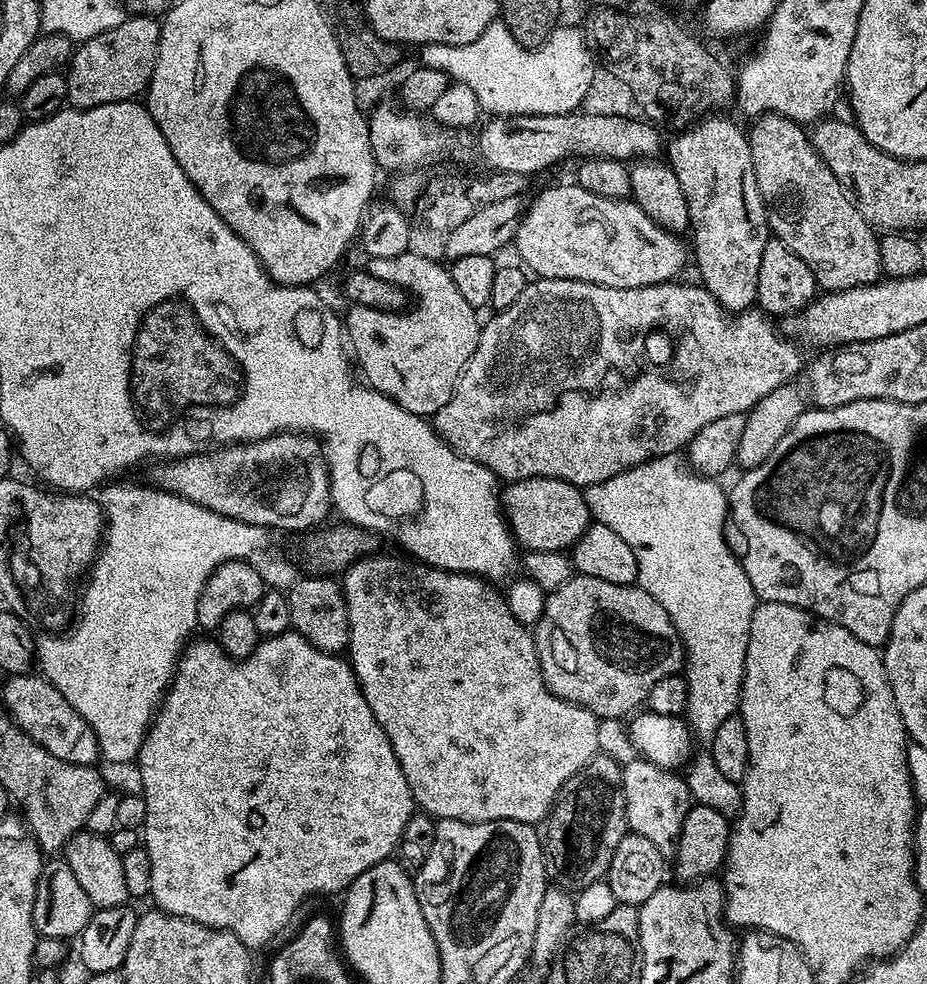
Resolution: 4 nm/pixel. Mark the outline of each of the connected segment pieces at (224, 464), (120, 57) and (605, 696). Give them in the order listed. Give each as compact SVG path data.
M277 432L261 440L216 446L195 456L156 462L151 468L155 487L259 528L304 532L323 525L328 512L330 516L333 511L324 449L311 434Z
M132 14L114 30L106 30L94 38L83 41L73 51L70 63L66 68L68 82L68 104L74 108L93 108L106 106L119 100L130 100L147 93L148 84L154 74L154 62L158 58L158 42L160 41L161 21L154 16Z
M579 574L571 576L566 582L566 586L558 586L558 590L545 595L544 609L540 619L534 625L534 639L536 642L536 653L540 659L540 669L548 689L558 698L562 698L566 702L574 702L578 706L590 710L604 722L616 720L619 716L631 717L647 701L650 689L656 683L662 682L662 678L670 678L677 675L686 664L686 645L680 639L680 629L674 626L672 613L666 611L663 604L659 604L656 597L648 593L648 589L639 587L636 584L602 582L602 578L590 578L589 576L581 576Z

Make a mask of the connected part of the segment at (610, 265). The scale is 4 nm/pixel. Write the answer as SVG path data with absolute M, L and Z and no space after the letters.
M575 182L568 184L556 184L553 188L548 188L536 201L529 203L524 209L524 216L520 219L520 225L516 231L516 239L514 241L514 249L521 256L525 269L531 270L537 277L553 280L554 278L562 278L563 280L581 280L582 282L594 282L595 284L605 284L606 286L614 286L615 288L641 288L642 286L654 286L655 284L666 284L677 279L676 276L684 268L684 263L689 263L690 252L679 235L674 232L668 232L658 222L654 222L654 218L650 218L650 214L646 214L646 210L642 210L636 205L635 200L625 198L615 200L614 198L602 198L602 194L590 194L590 190L582 190L582 186L578 186Z

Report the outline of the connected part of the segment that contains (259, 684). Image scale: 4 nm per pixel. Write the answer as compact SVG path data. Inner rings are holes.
M294 630L261 639L259 646L254 650L254 654L250 654L250 658L245 660L234 660L226 655L222 646L215 639L193 639L180 653L180 663L176 665L176 674L168 686L168 691L164 693L164 699L161 700L160 706L156 710L152 725L148 727L138 757L141 788L139 791L146 802L146 822L142 829L142 846L150 854L150 900L156 903L153 905L159 911L178 918L186 918L190 922L198 922L207 928L217 928L223 932L234 934L249 950L256 950L263 944L270 943L291 922L292 915L299 910L303 900L308 900L311 896L328 896L331 892L343 893L356 881L358 874L366 874L366 870L370 870L370 866L378 866L378 862L389 859L399 849L402 830L406 830L406 822L410 822L414 811L412 791L406 782L406 774L402 774L402 766L398 766L398 758L394 754L394 746L390 746L390 738L386 738L382 726L378 726L378 718L374 718L374 710L370 710L370 702L366 702L366 698L362 694L360 683L354 674L351 663L347 659L340 659L344 658L318 650L302 634L298 634Z

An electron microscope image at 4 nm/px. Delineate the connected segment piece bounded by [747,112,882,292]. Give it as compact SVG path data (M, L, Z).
M776 112L759 117L753 124L752 132L750 128L747 133L750 158L754 158L754 174L768 210L771 235L810 266L824 292L876 283L882 276L877 233L834 178L830 166L822 162L805 125Z

